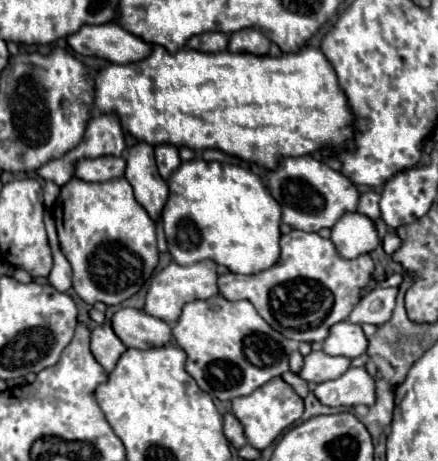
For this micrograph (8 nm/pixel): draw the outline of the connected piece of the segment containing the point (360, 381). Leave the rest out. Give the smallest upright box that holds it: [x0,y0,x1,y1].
[313,368,375,406]

